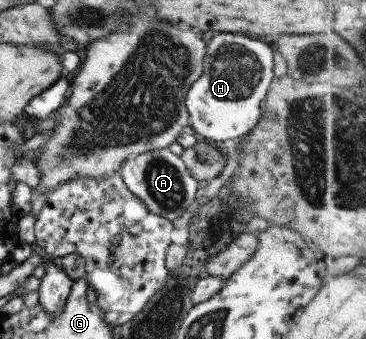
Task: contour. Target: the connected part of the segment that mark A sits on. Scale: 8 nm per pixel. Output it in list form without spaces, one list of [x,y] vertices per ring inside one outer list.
[[[157,148],[125,160],[119,172],[128,190],[147,206],[147,210],[173,221],[188,212],[199,189],[198,181],[186,168],[181,156],[168,148]]]

